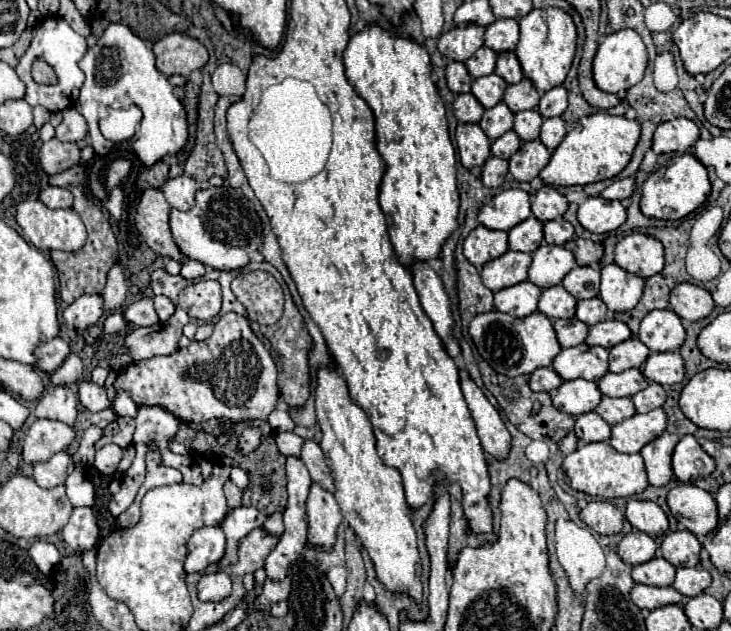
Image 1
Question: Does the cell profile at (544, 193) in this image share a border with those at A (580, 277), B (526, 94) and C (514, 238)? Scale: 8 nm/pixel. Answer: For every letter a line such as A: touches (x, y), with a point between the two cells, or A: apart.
A: apart
B: apart
C: touches (537, 218)

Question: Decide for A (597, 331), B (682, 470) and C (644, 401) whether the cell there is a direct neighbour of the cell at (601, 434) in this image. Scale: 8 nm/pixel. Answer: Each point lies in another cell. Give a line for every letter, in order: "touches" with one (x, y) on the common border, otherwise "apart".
A: apart
B: apart
C: apart

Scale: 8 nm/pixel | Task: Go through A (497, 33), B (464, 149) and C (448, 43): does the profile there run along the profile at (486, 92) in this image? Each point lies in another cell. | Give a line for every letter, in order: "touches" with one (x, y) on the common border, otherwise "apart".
A: apart
B: apart
C: apart

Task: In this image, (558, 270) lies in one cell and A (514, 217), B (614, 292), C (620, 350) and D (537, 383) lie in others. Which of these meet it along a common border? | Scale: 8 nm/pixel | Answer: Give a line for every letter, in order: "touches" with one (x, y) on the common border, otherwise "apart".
A: apart
B: apart
C: apart
D: apart

